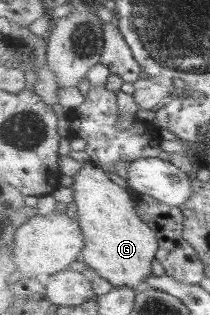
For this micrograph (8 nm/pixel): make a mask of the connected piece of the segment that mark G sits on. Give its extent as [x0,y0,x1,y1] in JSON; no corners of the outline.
[73,160,159,287]

